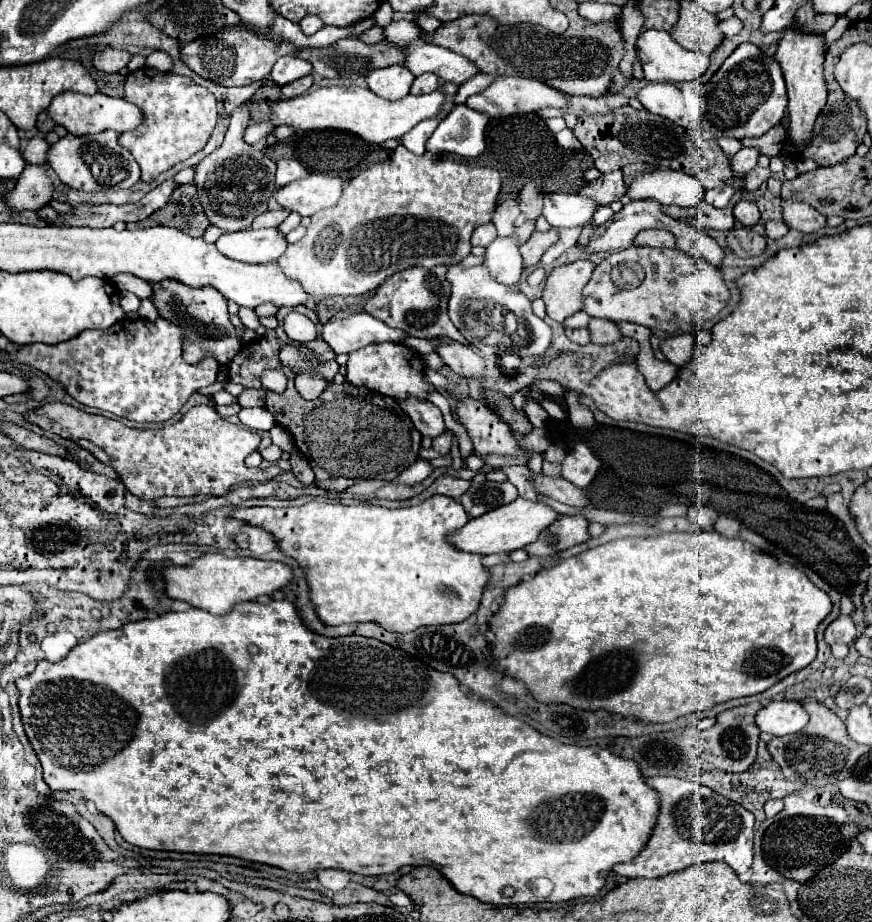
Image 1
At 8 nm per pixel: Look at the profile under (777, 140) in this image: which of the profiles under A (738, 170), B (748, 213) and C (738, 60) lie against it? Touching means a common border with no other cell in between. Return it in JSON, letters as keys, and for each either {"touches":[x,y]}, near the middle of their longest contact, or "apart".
{"A":{"touches":[753,147]},"B":"apart","C":{"touches":[760,135]}}

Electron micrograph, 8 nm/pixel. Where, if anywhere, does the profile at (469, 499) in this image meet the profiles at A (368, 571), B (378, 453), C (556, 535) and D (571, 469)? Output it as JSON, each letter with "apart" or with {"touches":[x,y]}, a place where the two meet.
{"A":{"touches":[464,508]},"B":"apart","C":"apart","D":"apart"}

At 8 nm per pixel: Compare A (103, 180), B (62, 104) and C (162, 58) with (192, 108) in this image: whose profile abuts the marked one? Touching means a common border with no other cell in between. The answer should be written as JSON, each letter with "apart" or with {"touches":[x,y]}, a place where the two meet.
{"A":{"touches":[131,155]},"B":{"touches":[140,112]},"C":{"touches":[158,69]}}

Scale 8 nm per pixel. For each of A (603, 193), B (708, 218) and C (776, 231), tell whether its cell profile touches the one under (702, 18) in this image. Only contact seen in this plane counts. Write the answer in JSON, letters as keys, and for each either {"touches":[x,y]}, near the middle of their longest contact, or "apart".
{"A":"apart","B":"apart","C":"apart"}

